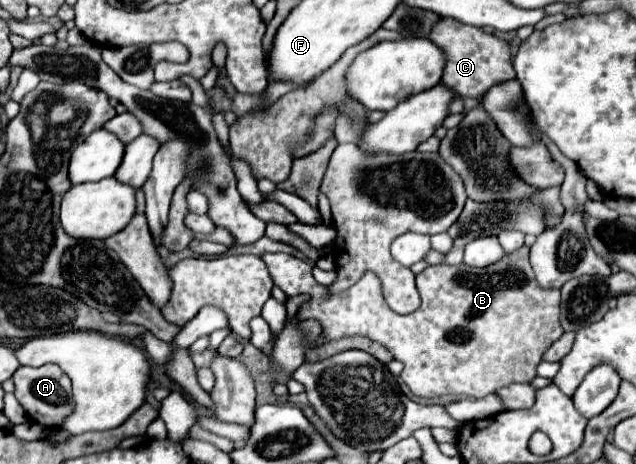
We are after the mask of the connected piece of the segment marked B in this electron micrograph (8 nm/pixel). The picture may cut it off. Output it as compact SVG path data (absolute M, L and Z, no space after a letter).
M523 245L521 249L517 249L517 251L509 253L509 255L505 255L499 263L493 263L493 265L483 267L483 269L465 267L465 263L461 263L461 265L429 265L423 273L416 275L416 287L420 294L421 305L417 311L413 311L413 313L409 313L409 315L399 315L399 313L395 313L395 311L389 309L389 305L385 303L385 299L383 299L383 295L381 295L379 279L377 279L373 273L367 273L359 283L355 283L353 287L349 287L349 289L345 289L345 291L341 291L341 293L331 293L325 285L321 285L321 283L317 283L317 281L313 279L311 267L309 267L305 261L297 259L297 257L291 257L291 255L285 255L285 253L265 253L265 255L263 255L263 261L265 261L267 267L269 267L269 273L271 273L271 277L273 277L273 283L275 283L277 287L281 287L281 289L285 291L287 297L297 297L297 295L309 293L309 301L303 303L303 305L299 307L297 319L299 319L299 321L315 319L315 321L321 323L323 335L325 335L325 339L323 339L321 345L325 345L325 343L329 343L329 341L343 339L343 337L353 337L353 335L363 335L363 337L369 337L369 339L381 343L383 347L387 347L387 351L391 351L391 355L393 355L397 361L401 361L401 363L405 365L403 371L401 371L401 379L407 383L407 387L409 387L417 397L435 397L435 395L449 395L449 393L455 393L455 395L467 395L467 397L481 399L481 397L485 397L485 395L489 395L489 393L493 393L493 391L499 391L501 387L507 387L507 385L511 385L511 383L529 383L529 381L533 381L533 379L537 377L535 369L537 369L537 365L541 363L543 353L563 335L563 329L561 329L561 323L559 323L559 291L557 291L557 289L543 289L543 287L537 283L537 279L535 279L535 275L533 275L533 269L531 269L531 265L529 265L529 247L525 247L525 245Z

